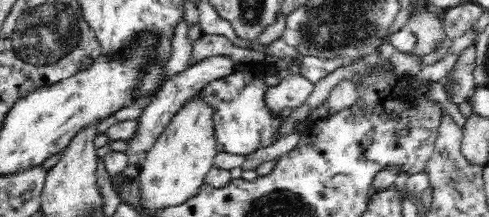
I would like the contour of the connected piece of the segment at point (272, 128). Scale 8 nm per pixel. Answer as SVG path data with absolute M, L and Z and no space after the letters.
M269 63L244 65L228 76L210 81L196 97L201 97L213 112L213 131L216 151L234 155L248 155L261 147L272 145L280 137L284 118L274 114L268 107L268 87L264 75L270 74Z

